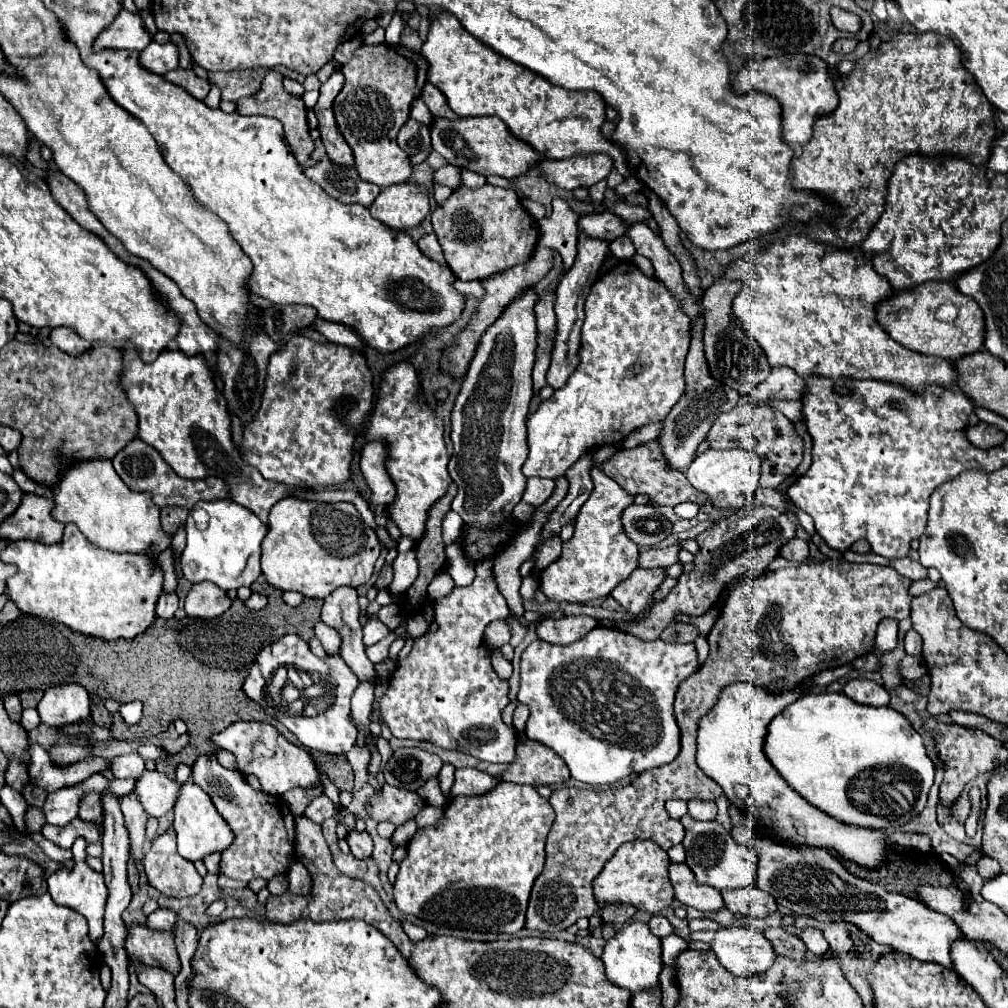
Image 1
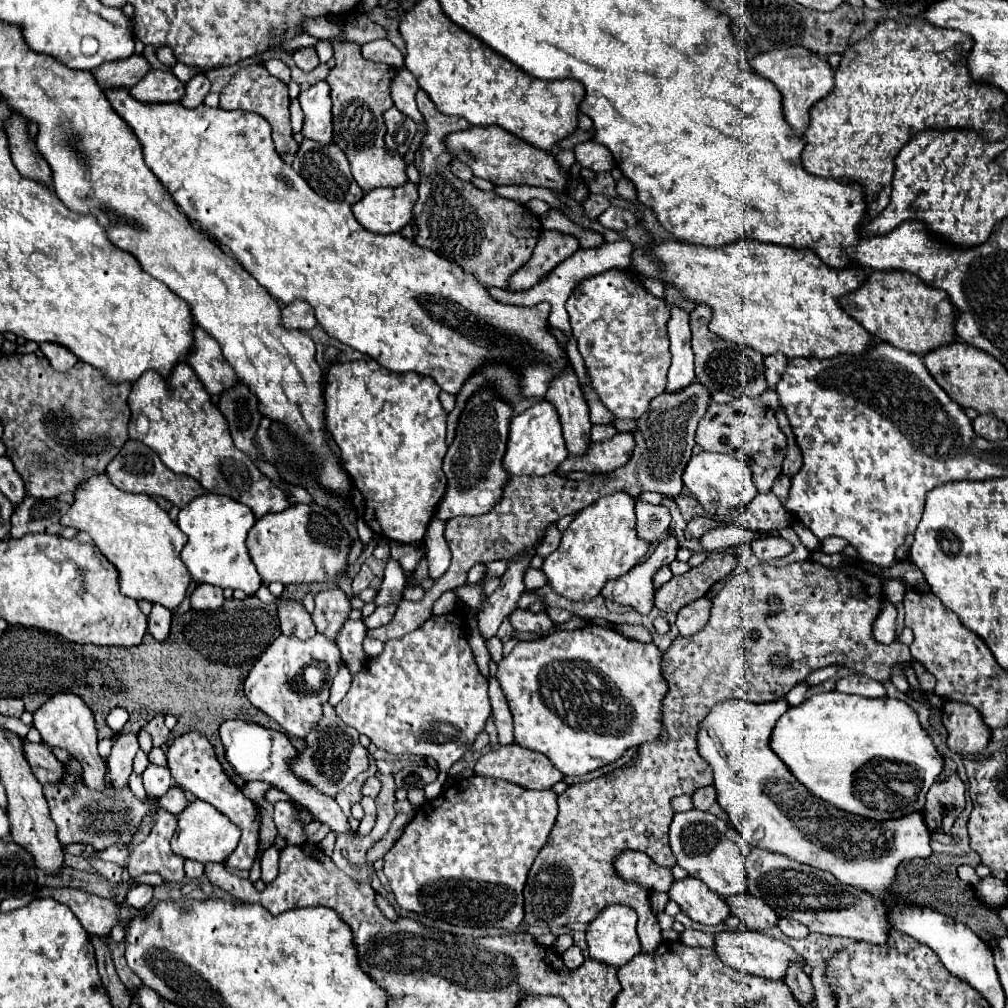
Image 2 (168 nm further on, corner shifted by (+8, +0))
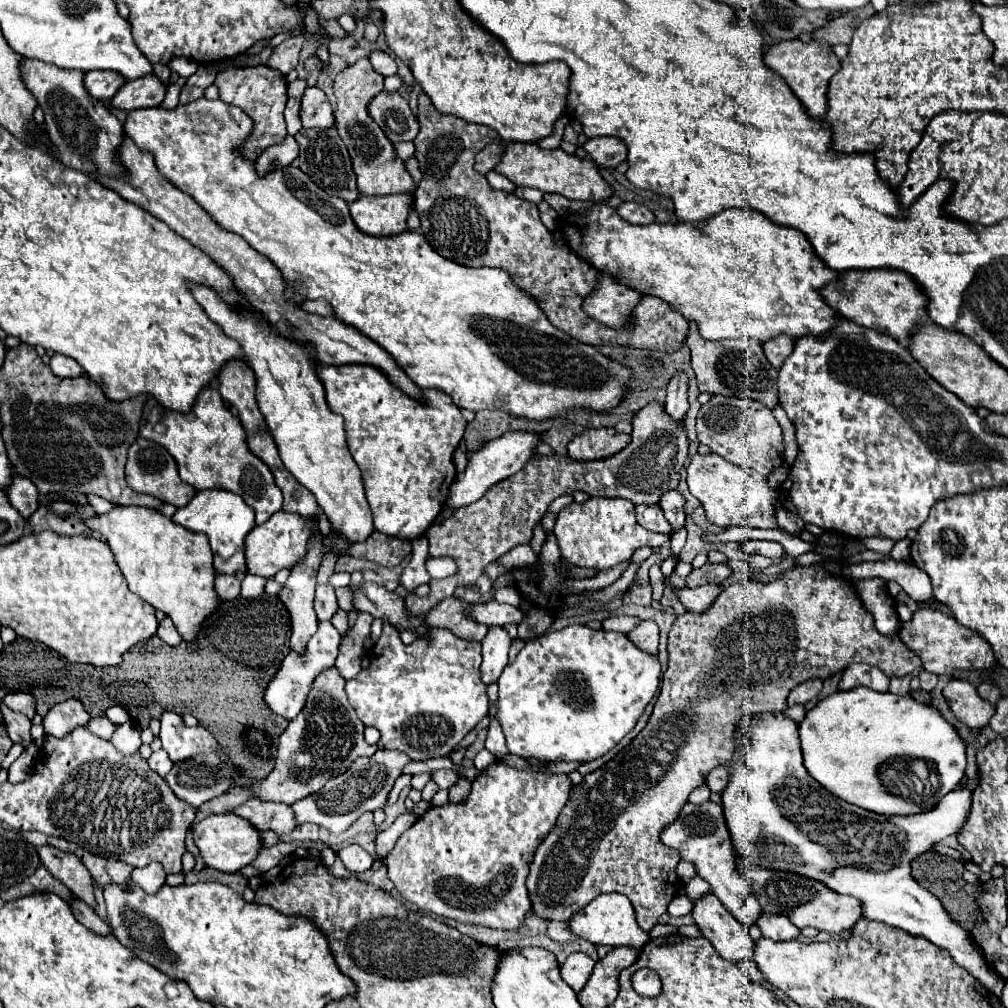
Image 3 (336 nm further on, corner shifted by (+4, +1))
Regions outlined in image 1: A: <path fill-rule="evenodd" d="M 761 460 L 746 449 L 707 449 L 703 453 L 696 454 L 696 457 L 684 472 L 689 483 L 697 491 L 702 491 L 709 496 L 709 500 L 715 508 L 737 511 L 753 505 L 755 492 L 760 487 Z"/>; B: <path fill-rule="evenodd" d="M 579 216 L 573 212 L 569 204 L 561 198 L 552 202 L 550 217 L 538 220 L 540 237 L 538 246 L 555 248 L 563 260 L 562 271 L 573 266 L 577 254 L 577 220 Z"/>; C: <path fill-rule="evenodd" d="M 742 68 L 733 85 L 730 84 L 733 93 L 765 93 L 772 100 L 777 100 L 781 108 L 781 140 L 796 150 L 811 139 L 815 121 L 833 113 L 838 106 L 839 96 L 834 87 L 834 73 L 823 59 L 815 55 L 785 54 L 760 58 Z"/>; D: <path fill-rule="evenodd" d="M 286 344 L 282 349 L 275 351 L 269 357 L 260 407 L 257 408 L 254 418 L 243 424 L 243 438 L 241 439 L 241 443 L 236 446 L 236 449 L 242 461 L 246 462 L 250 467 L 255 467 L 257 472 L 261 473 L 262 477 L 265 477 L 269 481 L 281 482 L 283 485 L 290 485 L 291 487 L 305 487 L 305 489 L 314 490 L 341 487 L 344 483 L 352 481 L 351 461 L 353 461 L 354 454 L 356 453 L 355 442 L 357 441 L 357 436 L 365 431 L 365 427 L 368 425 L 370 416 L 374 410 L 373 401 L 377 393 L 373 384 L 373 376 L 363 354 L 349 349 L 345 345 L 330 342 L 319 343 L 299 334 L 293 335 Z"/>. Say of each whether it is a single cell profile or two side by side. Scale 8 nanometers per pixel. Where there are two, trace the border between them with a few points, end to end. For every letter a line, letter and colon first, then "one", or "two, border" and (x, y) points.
A: one
B: one
C: one
D: one

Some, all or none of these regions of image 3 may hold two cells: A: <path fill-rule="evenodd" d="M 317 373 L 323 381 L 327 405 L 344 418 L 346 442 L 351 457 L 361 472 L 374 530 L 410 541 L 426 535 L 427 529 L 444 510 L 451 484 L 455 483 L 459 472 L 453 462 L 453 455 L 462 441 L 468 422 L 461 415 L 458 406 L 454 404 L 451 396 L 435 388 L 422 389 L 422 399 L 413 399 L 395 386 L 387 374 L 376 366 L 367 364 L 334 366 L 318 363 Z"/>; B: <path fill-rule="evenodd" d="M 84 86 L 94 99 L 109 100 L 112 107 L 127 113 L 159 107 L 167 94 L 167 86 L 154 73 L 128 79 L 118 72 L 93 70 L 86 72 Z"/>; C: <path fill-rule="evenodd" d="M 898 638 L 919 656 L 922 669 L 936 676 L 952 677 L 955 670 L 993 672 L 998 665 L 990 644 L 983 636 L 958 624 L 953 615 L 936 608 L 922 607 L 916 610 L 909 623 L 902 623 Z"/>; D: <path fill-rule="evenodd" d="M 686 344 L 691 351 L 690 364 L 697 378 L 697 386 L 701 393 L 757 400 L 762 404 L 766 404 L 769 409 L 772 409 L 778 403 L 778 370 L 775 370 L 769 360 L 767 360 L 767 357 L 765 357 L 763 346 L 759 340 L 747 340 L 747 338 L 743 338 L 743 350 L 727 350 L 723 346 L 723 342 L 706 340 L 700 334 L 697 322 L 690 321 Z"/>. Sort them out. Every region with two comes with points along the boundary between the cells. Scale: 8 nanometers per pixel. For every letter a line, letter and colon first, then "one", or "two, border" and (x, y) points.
A: one
B: two, border (128, 79), (117, 90), (109, 100)
C: one
D: one

